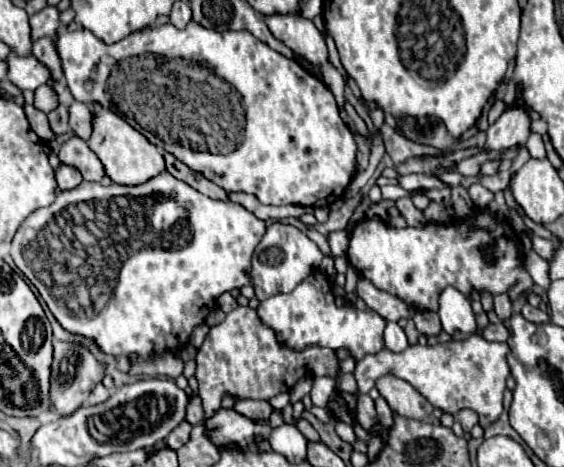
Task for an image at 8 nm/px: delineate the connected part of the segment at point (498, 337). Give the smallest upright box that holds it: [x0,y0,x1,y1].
[483,323,509,341]

